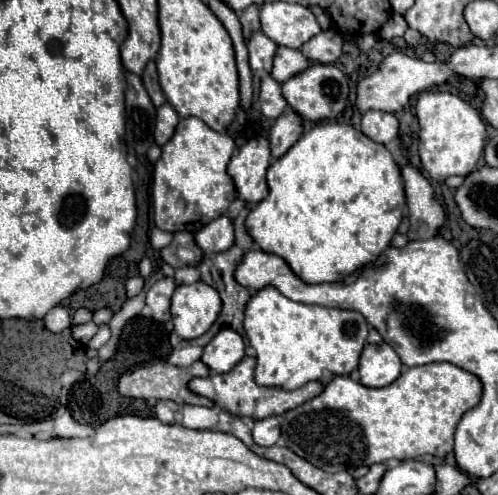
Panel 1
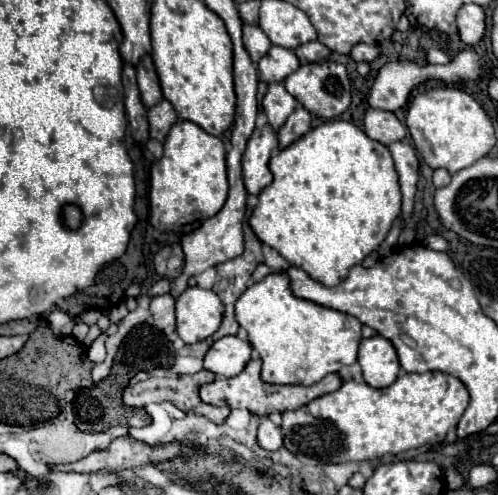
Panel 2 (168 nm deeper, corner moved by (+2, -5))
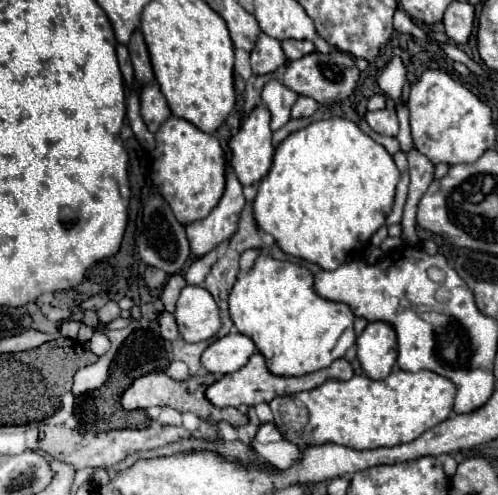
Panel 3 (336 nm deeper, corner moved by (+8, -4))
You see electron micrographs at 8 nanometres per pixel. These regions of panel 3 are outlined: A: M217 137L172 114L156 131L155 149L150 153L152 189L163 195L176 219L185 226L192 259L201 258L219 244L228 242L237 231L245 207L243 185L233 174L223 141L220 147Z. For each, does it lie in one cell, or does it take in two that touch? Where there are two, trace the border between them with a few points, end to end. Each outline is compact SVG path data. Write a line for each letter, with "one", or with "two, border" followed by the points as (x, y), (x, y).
A: two, border (227, 163), (225, 167), (225, 187), (219, 201), (203, 218), (185, 226)

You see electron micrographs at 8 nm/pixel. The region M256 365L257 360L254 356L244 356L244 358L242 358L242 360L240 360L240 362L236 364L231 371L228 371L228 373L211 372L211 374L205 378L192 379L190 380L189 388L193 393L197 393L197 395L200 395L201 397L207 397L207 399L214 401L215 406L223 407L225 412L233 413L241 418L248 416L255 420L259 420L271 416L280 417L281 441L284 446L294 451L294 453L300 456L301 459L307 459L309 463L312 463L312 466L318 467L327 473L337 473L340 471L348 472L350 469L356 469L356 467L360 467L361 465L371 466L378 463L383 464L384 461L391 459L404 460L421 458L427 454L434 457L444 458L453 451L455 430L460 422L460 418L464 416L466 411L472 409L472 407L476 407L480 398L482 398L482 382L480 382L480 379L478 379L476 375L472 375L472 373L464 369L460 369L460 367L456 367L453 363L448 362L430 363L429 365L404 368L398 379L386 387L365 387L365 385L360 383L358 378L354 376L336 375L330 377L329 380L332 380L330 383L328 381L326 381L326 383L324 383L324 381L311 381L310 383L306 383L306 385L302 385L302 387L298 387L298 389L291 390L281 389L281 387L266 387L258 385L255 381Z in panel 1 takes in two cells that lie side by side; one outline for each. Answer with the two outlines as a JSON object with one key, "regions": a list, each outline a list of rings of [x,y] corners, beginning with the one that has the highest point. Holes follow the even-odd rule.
{"regions":[[[[244,356],[228,373],[211,372],[205,378],[192,379],[190,380],[189,388],[193,393],[214,401],[215,406],[223,407],[225,412],[233,413],[241,418],[252,417],[255,420],[271,416],[282,418],[284,413],[291,409],[296,409],[296,407],[306,403],[313,397],[317,397],[325,388],[324,381],[311,381],[306,383],[306,385],[302,385],[302,387],[298,387],[298,389],[291,390],[258,385],[255,381],[256,365],[257,360],[254,356]]],[[[448,362],[404,368],[396,381],[380,388],[365,387],[354,376],[336,375],[329,380],[332,381],[326,381],[320,395],[284,413],[280,419],[284,446],[327,473],[348,472],[361,465],[383,464],[391,459],[421,458],[427,454],[444,458],[453,451],[460,418],[476,407],[482,398],[480,379]]]]}

